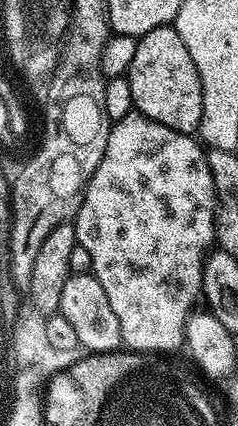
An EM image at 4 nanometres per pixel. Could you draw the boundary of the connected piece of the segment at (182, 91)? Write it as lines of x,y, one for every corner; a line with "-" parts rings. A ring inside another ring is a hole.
172,25
157,27
141,36
136,45
136,57
128,72
133,110
146,119
185,135
194,135
202,125
202,86
196,61
188,53
188,45
180,41
180,33

